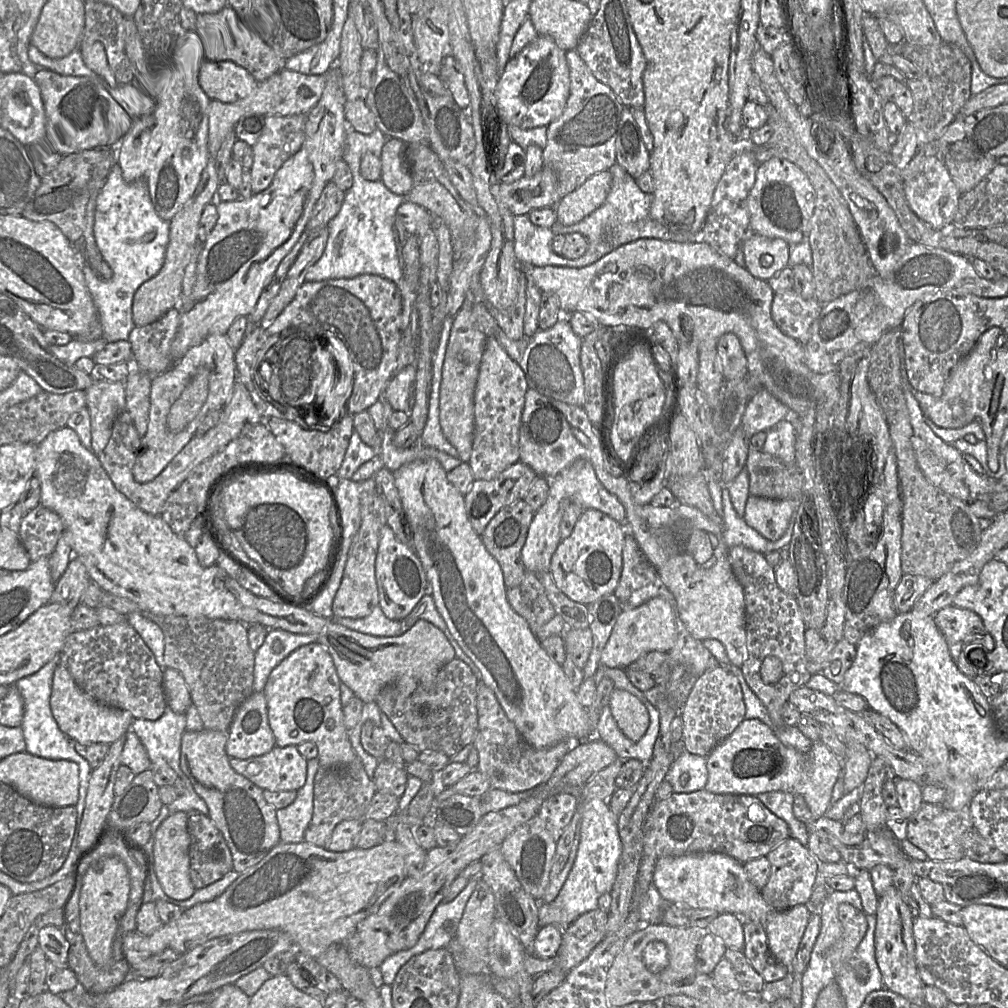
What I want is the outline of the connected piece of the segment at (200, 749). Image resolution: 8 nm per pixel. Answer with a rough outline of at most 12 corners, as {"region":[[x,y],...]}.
{"region":[[185,731],[180,767],[243,873],[280,841],[228,732]]}

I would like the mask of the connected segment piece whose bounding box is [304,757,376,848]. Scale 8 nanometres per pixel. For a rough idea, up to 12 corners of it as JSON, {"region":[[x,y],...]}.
{"region":[[357,757],[319,767],[305,842],[326,848],[336,825],[365,818],[376,792]]}

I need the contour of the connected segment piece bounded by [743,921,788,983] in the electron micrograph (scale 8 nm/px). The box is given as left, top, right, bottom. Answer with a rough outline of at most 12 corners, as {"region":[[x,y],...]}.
{"region":[[743,921],[743,952],[766,983],[788,967],[768,947],[765,927]]}

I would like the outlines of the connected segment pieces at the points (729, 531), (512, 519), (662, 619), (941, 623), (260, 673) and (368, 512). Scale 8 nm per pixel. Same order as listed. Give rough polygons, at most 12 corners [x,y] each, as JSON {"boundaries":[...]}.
{"boundaries":[[[722,489],[723,538],[766,554],[768,540],[736,513],[729,490]],[[523,499],[501,508],[481,535],[506,588],[526,570],[521,550],[534,513]],[[655,597],[620,613],[600,665],[625,669],[668,652],[677,629]],[[951,605],[934,622],[959,671],[978,676],[968,655],[995,641],[980,616]],[[268,629],[254,654],[253,692],[271,671],[317,635]],[[360,500],[360,528],[332,603],[335,617],[379,605],[375,562],[386,503]]]}

